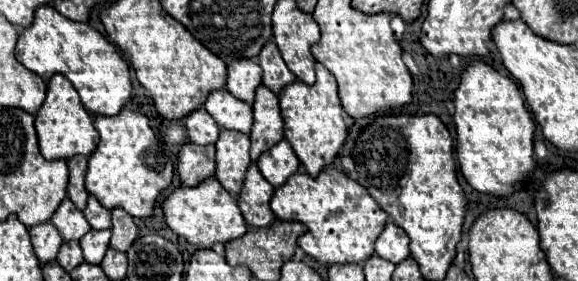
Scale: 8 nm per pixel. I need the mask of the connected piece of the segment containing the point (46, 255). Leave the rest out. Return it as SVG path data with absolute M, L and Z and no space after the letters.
M45 222L45 224L33 226L29 232L31 232L31 242L33 242L33 250L35 250L37 260L41 264L53 262L57 258L61 244L63 244L63 238L57 234L55 226L51 222Z

